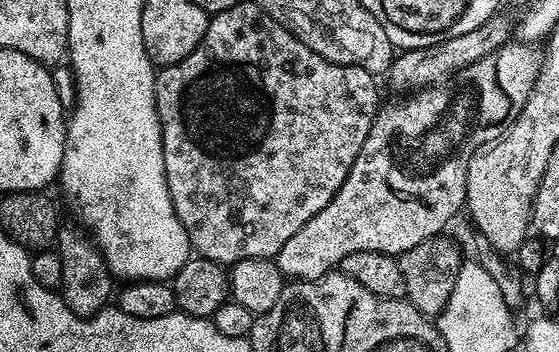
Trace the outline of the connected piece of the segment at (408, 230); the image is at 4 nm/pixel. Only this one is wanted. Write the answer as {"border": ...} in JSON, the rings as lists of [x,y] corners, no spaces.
{"border":[[[508,42],[493,55],[488,55],[471,65],[467,65],[446,82],[440,85],[422,87],[420,91],[406,94],[404,97],[398,98],[401,99],[398,103],[389,103],[386,107],[384,104],[378,110],[375,121],[367,133],[367,141],[363,141],[363,149],[359,149],[359,157],[355,157],[355,165],[351,165],[351,173],[347,173],[339,193],[335,193],[335,197],[331,202],[323,209],[319,209],[319,213],[315,213],[315,217],[311,217],[311,221],[307,221],[307,225],[303,225],[303,229],[299,229],[299,233],[295,233],[295,237],[291,237],[291,241],[287,241],[287,245],[283,245],[283,249],[275,257],[286,280],[318,279],[328,275],[330,271],[340,268],[343,257],[347,257],[351,253],[371,251],[400,257],[405,251],[415,249],[415,245],[419,245],[435,235],[442,234],[446,230],[444,227],[456,217],[457,210],[462,210],[465,207],[467,169],[471,157],[480,147],[485,146],[487,143],[494,143],[505,132],[506,127],[517,120],[520,110],[527,104],[527,99],[531,95],[532,87],[536,83],[536,77],[541,67],[542,52],[538,49],[536,51],[535,48],[537,47],[532,42]]]}

